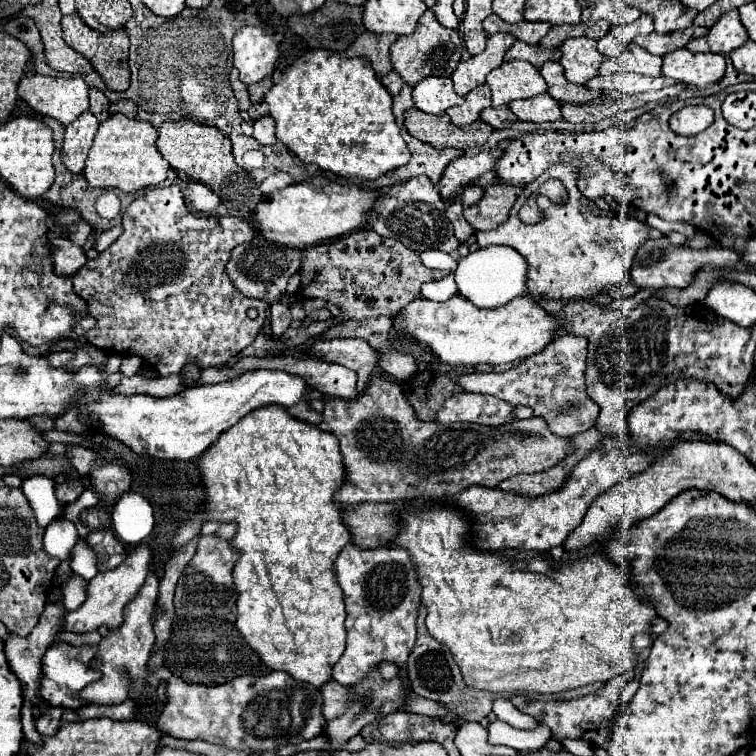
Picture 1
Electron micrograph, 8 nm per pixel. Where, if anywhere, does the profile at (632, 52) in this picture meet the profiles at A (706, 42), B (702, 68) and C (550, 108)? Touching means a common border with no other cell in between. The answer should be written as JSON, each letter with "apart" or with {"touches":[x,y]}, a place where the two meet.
{"A":"apart","B":{"touches":[661,66]},"C":"apart"}

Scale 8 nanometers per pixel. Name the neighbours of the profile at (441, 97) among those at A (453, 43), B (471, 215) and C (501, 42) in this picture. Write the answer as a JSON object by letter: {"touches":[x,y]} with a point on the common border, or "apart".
{"A":{"touches":[430,76]},"B":"apart","C":{"touches":[453,88]}}

